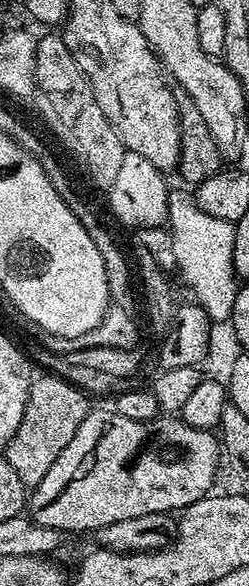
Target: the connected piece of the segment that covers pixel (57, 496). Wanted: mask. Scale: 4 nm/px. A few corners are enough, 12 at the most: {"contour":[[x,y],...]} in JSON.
{"contour":[[95,407],[29,493],[34,523],[93,534],[177,513],[220,440]]}

